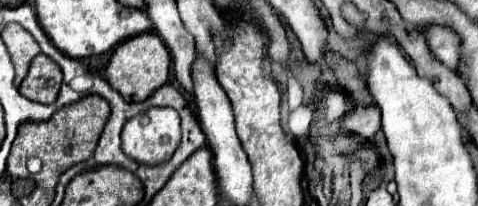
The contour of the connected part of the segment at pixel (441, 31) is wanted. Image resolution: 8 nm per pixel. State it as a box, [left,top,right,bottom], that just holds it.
[426,26,460,70]

